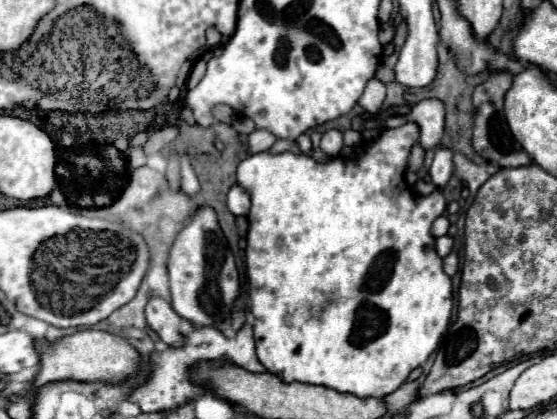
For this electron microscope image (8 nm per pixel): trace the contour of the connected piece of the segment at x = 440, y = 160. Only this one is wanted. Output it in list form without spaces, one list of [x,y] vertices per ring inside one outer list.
[[[446,147],[434,149],[434,163],[430,167],[430,177],[436,187],[444,187],[448,183],[448,179],[452,177],[452,171],[454,171],[452,157],[454,157],[452,149],[446,149]]]

